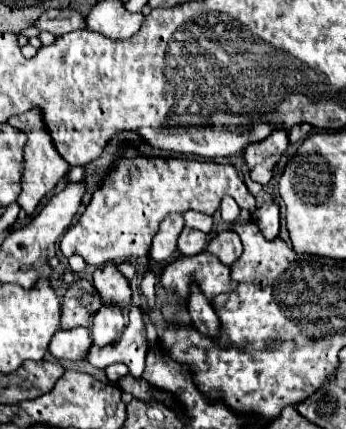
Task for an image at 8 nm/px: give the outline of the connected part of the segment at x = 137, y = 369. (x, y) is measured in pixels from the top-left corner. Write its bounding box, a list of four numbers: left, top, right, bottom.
[87,305,147,376]

